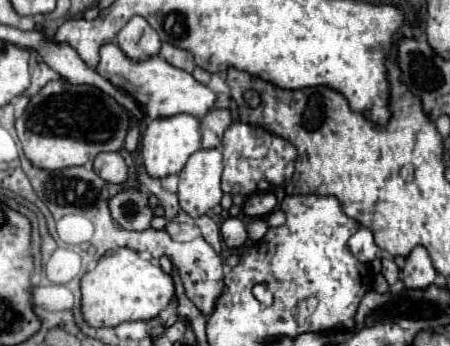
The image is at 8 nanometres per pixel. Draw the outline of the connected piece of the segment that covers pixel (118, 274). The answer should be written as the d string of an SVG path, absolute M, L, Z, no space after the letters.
M124 247L104 253L98 265L82 275L80 295L80 311L90 327L116 327L126 321L148 321L156 317L172 301L174 281L158 265Z

